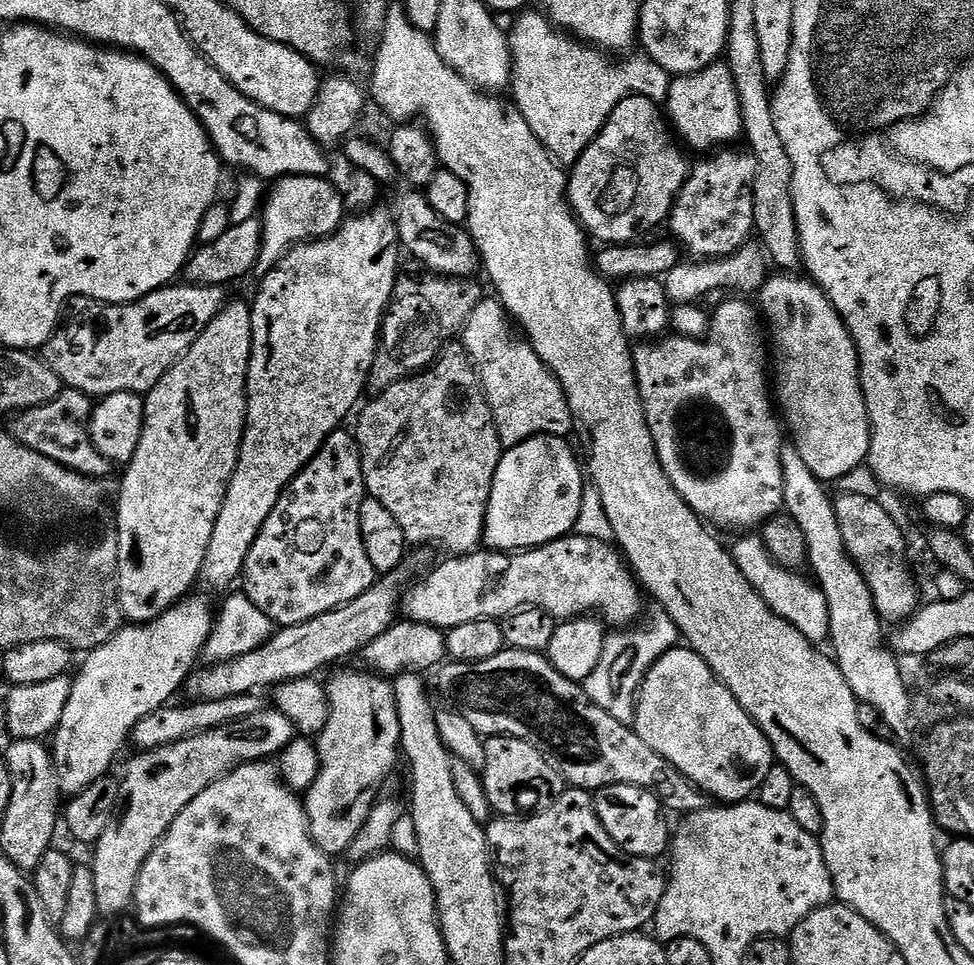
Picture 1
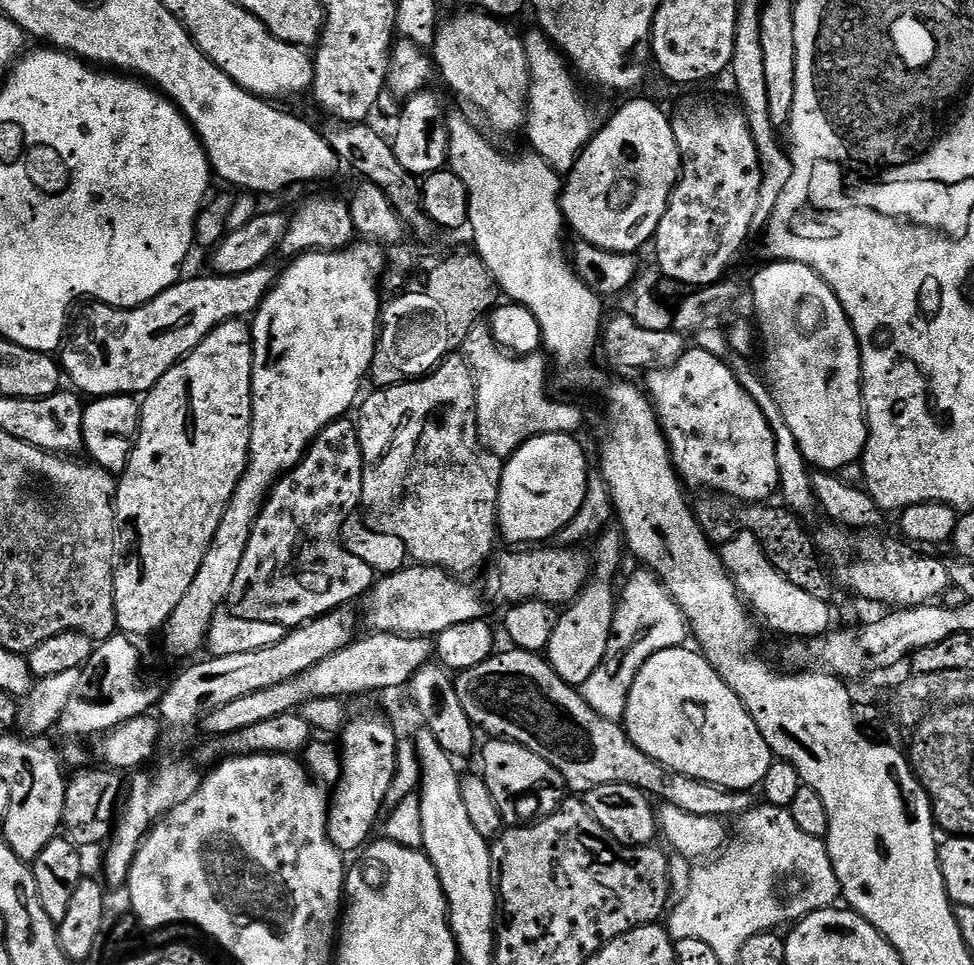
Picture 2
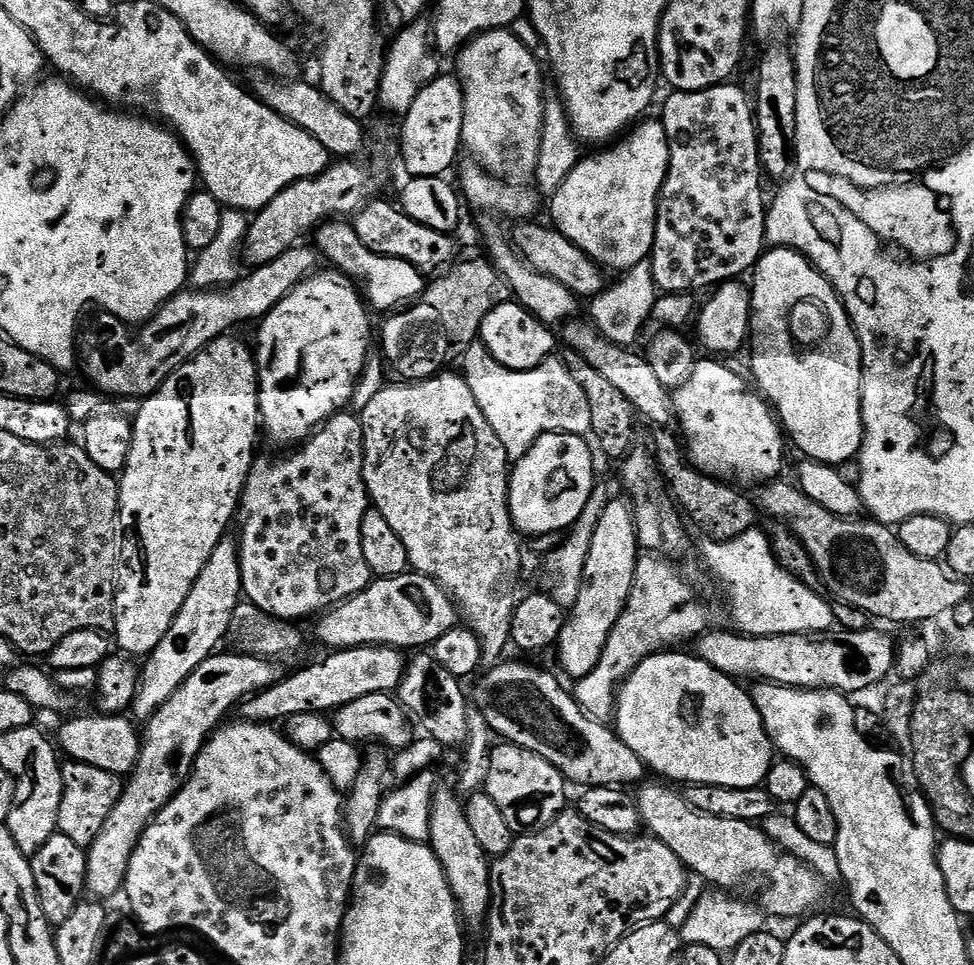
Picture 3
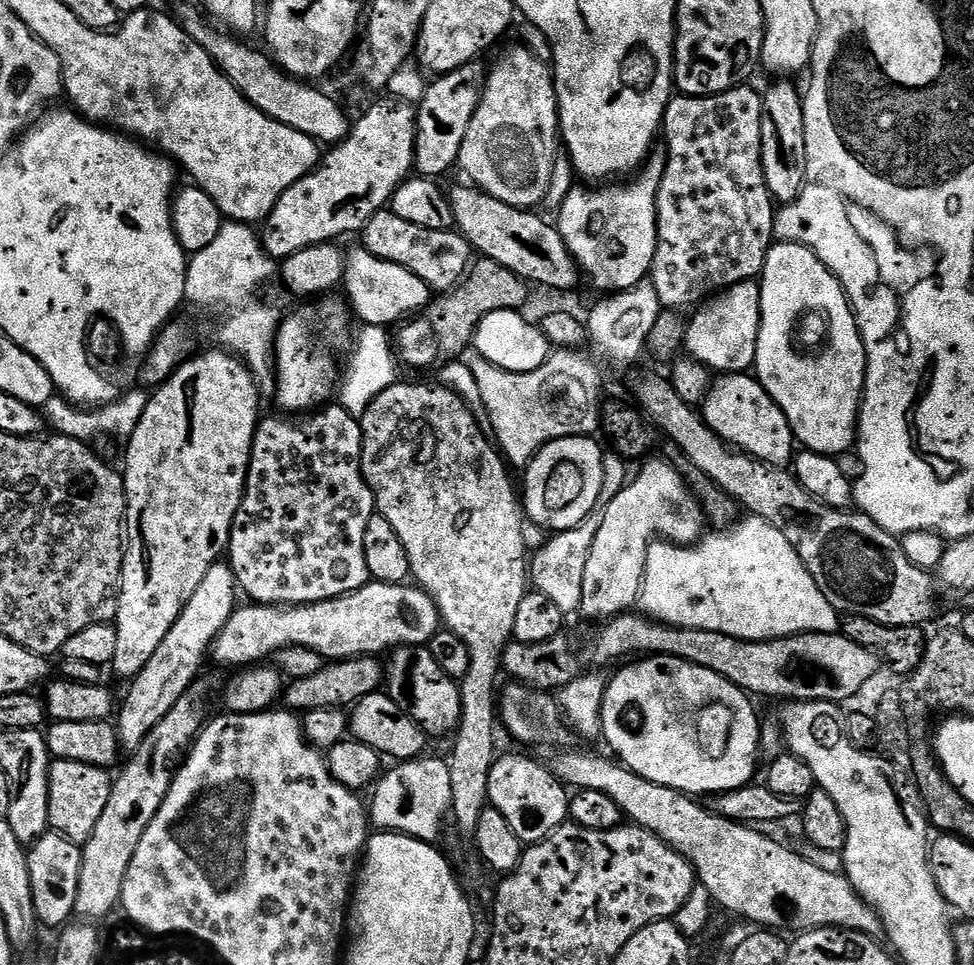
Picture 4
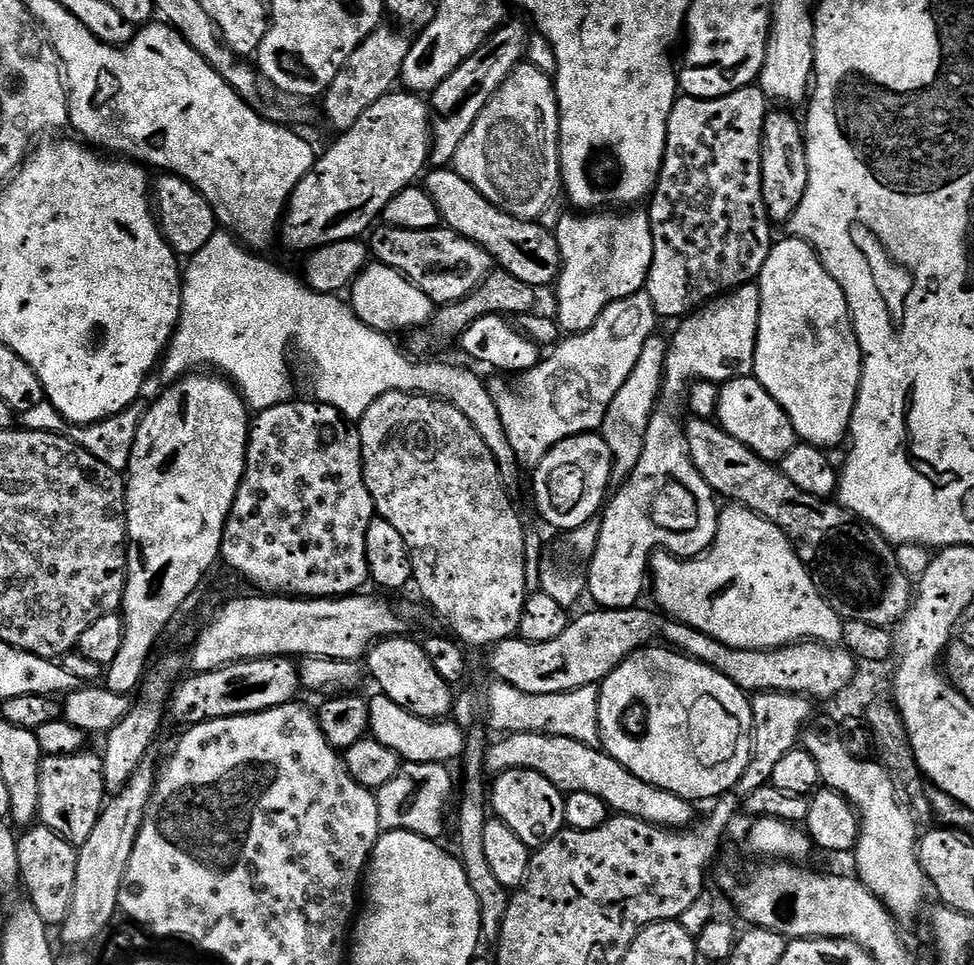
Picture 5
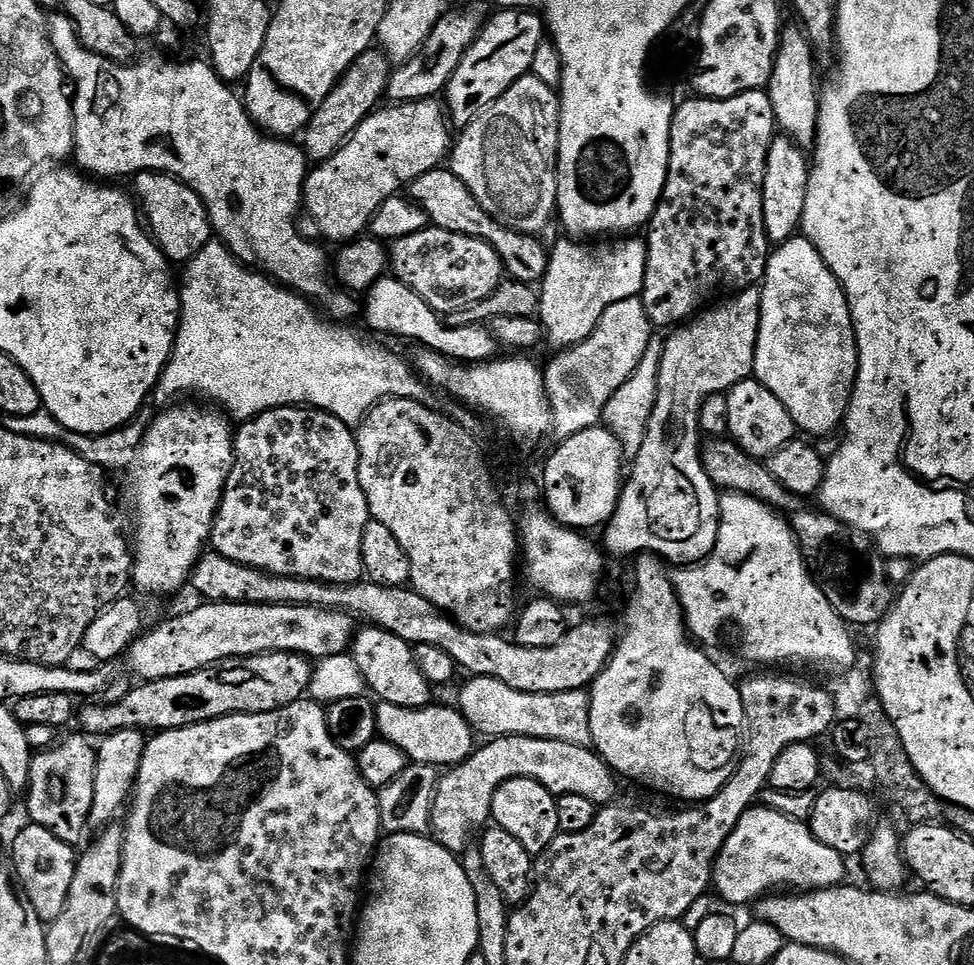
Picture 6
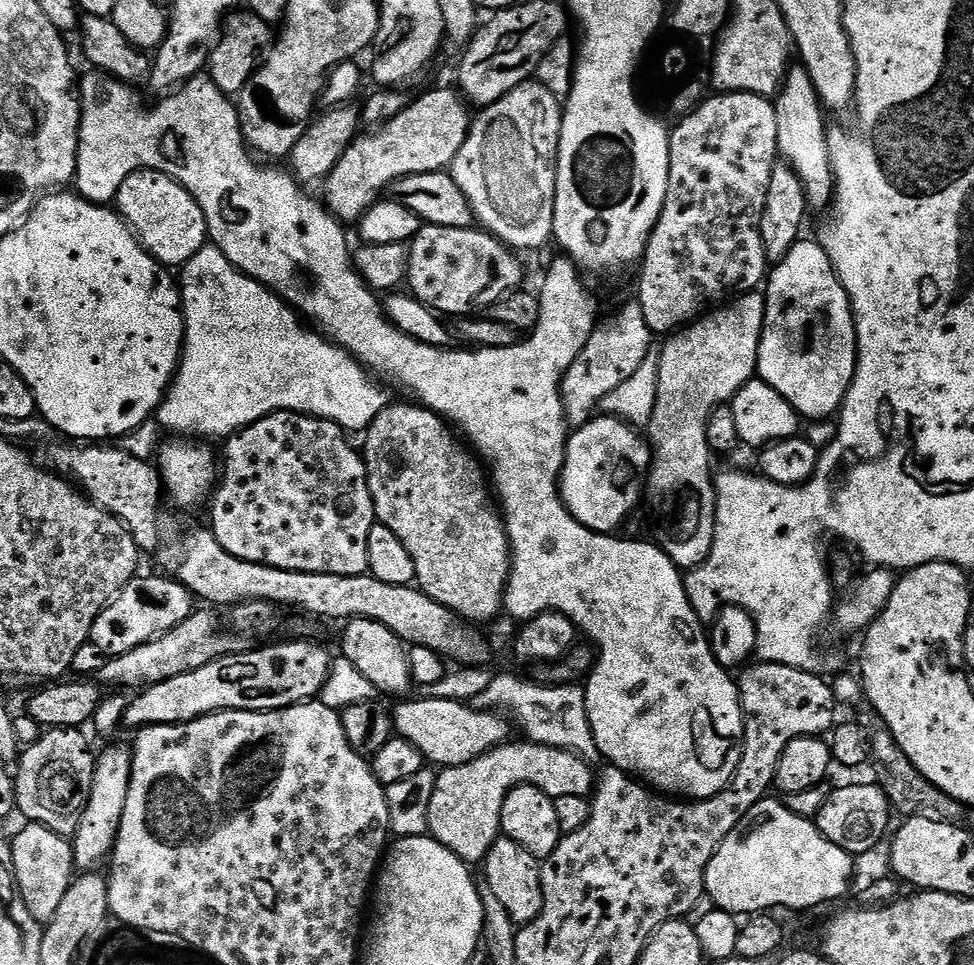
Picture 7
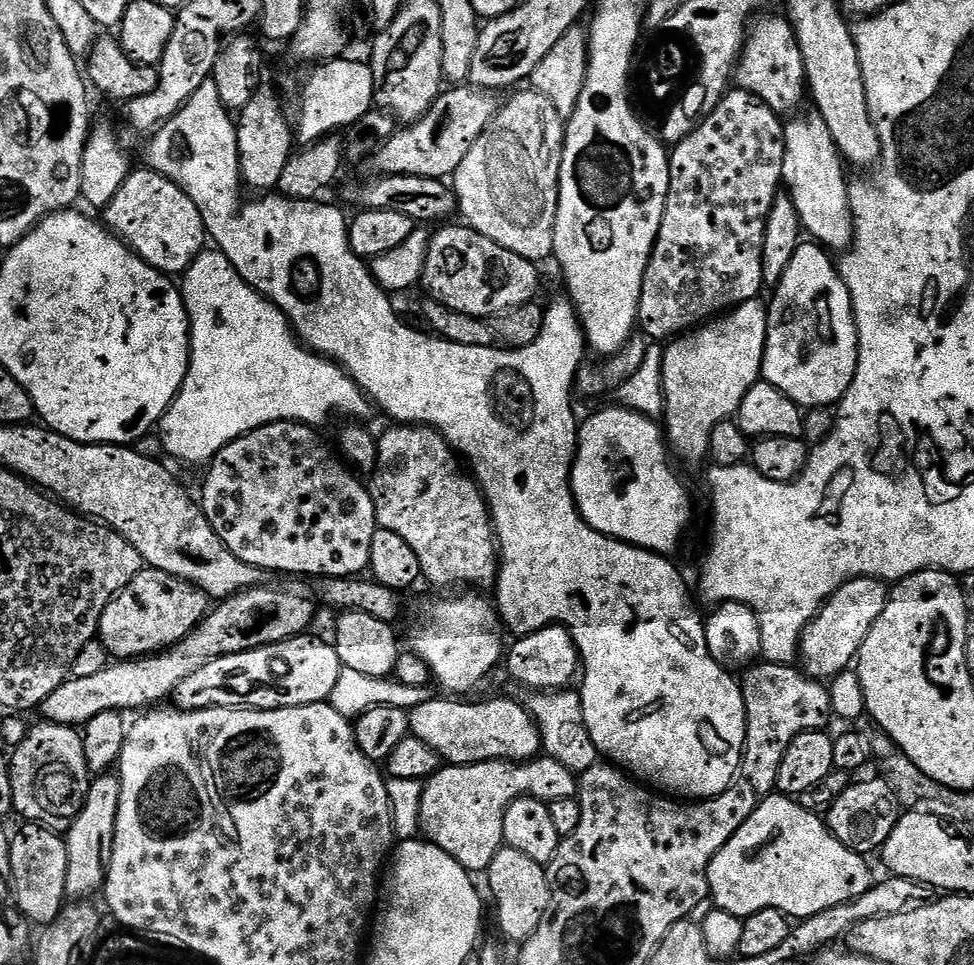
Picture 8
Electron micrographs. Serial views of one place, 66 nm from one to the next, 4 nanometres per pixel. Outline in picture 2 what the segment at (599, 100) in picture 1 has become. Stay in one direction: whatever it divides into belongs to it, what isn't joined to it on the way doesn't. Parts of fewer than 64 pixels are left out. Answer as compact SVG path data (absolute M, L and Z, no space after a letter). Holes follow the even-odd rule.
M533 30L529 36L523 37L526 62L528 63L528 119L526 121L526 133L532 143L531 151L544 159L557 174L567 174L574 162L580 156L580 151L586 147L593 138L598 128L598 120L592 117L580 88L576 85L577 77L570 67L564 55L556 49L555 44L539 30Z

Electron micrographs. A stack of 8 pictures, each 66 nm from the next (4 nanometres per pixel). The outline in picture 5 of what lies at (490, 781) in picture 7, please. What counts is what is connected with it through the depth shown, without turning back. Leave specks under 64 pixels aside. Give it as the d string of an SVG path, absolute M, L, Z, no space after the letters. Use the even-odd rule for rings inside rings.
M509 732L501 735L497 740L500 740L497 744L489 743L486 748L484 767L489 773L499 774L506 770L518 770L519 768L534 770L538 774L542 774L542 778L550 778L550 782L554 782L554 786L558 786L560 792L565 794L585 792L594 794L594 798L602 798L602 802L606 802L606 806L613 813L633 816L647 824L656 824L659 828L673 830L687 829L693 823L693 801L684 800L678 794L670 794L666 790L650 786L650 782L642 782L642 778L630 774L630 770L626 770L613 756L609 756L600 748L591 748L582 742L574 742L574 738L548 736L545 732Z

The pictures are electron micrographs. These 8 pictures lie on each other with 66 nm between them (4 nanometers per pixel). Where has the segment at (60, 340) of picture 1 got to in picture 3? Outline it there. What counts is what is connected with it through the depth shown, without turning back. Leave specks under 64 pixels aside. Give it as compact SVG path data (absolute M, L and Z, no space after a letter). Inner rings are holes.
M297 246L286 250L286 254L274 258L274 262L261 268L252 268L249 276L248 273L241 275L235 284L220 286L215 290L185 290L176 296L171 296L156 311L152 319L139 325L135 331L118 317L101 311L96 314L100 316L94 317L85 328L83 325L79 329L76 338L76 359L79 371L84 371L84 376L93 384L93 389L101 388L112 396L140 396L139 398L151 396L159 390L162 382L166 382L166 378L170 378L170 374L174 374L174 370L178 370L188 360L195 358L206 345L236 330L232 328L238 327L239 324L248 324L251 320L253 322L263 320L274 306L278 306L278 302L282 302L282 298L286 298L286 294L290 294L290 290L294 290L294 286L298 286L305 278L317 271L322 264L321 257L315 247L304 247Z

